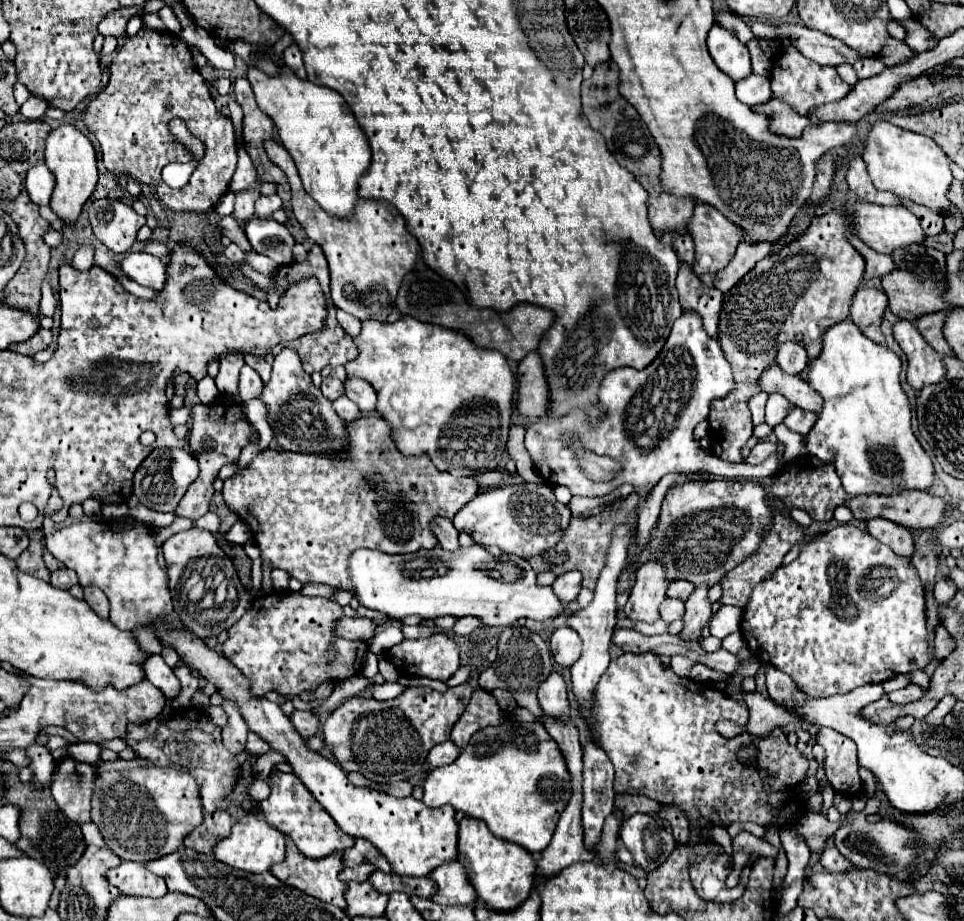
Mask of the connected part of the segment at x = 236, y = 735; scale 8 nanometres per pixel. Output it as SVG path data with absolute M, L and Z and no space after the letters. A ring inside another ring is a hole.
M223 699L223 705L221 705L227 713L227 725L223 727L223 743L227 745L229 751L233 753L239 753L241 749L245 749L245 739L247 739L247 733L249 733L249 727L245 723L245 719L241 717L241 711L237 707L235 701L231 699Z

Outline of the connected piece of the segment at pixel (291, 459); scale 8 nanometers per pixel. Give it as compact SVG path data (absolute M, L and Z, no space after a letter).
M361 417L347 423L347 445L335 455L263 449L247 467L237 465L237 473L223 481L223 499L249 525L263 565L287 571L303 585L325 583L337 589L349 589L345 559L353 549L369 547L391 555L415 553L423 547L423 525L427 525L429 549L433 549L437 547L437 537L429 525L437 517L453 519L475 495L477 481L473 475L453 477L447 471L439 471L427 453L417 457L403 455L391 437L391 425L383 417Z

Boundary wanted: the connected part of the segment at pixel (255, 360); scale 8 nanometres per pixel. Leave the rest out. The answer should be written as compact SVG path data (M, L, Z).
M279 349L271 351L269 355L265 357L257 357L257 355L245 355L245 363L249 363L263 379L263 383L269 383L269 375L271 375L271 363L273 363L273 357L277 355Z

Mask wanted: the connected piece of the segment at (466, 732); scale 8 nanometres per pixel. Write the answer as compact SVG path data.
M475 689L469 705L465 707L465 713L459 717L451 731L451 741L463 749L477 729L499 725L503 721L507 721L507 715L499 709L495 697L483 689Z

